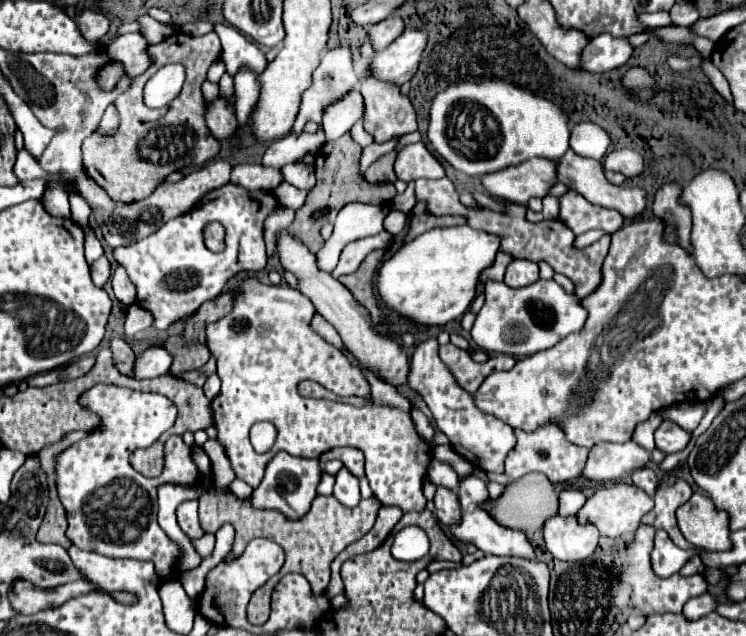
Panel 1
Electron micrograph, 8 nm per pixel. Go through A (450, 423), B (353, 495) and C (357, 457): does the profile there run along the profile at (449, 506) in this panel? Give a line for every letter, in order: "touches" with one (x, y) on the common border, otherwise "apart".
A: apart
B: apart
C: apart

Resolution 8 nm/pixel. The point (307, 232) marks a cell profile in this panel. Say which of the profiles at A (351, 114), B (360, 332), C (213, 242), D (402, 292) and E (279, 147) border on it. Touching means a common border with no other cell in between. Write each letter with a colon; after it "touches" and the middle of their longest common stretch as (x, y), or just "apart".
A: touches (338, 138)
B: touches (301, 241)
C: apart
D: apart
E: touches (319, 147)

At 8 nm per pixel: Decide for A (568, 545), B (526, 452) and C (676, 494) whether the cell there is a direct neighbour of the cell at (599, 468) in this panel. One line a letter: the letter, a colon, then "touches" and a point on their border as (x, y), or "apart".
A: apart
B: touches (584, 464)
C: apart

